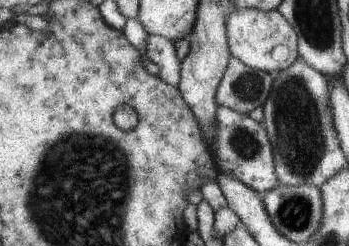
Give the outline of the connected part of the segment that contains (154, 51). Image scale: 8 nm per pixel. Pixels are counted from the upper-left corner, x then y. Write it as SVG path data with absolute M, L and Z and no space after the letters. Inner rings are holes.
M150 35L147 39L145 53L147 58L153 64L156 64L156 67L159 69L156 74L157 78L166 85L177 87L180 81L181 62L176 57L174 42L163 37Z

